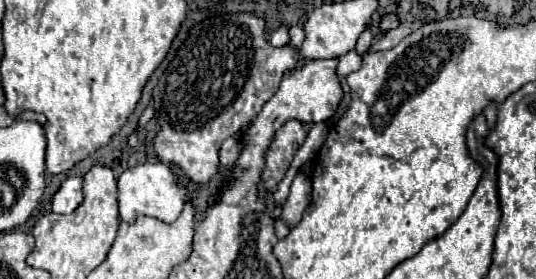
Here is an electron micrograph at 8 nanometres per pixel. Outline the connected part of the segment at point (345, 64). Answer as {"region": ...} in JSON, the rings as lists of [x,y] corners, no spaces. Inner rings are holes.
{"region":[[[350,50],[348,54],[344,54],[344,56],[338,58],[336,74],[338,74],[338,78],[346,78],[348,74],[356,72],[360,66],[362,66],[362,56],[356,50]]]}

